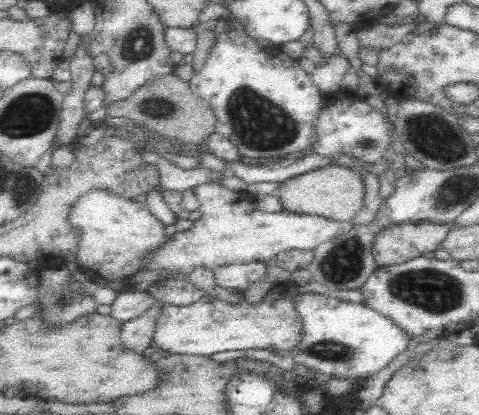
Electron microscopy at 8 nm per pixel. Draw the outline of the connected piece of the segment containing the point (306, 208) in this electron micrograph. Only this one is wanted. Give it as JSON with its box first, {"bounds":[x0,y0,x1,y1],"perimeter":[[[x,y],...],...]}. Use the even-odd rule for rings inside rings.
{"bounds":[277,165,364,221],"perimeter":[[[345,165],[327,166],[287,178],[279,184],[277,196],[283,210],[351,221],[362,207],[364,183],[361,175],[353,168]]]}

